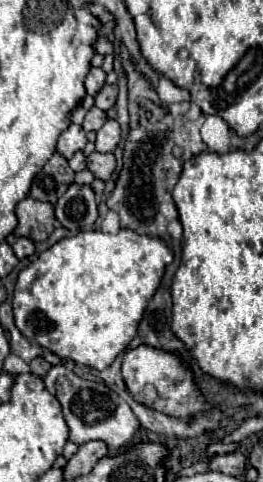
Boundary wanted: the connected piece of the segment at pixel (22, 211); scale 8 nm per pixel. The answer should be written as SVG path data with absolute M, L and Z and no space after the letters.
M26 197L18 203L18 237L30 237L34 243L40 243L48 239L48 235L54 231L54 205L46 201L36 201L32 197Z

